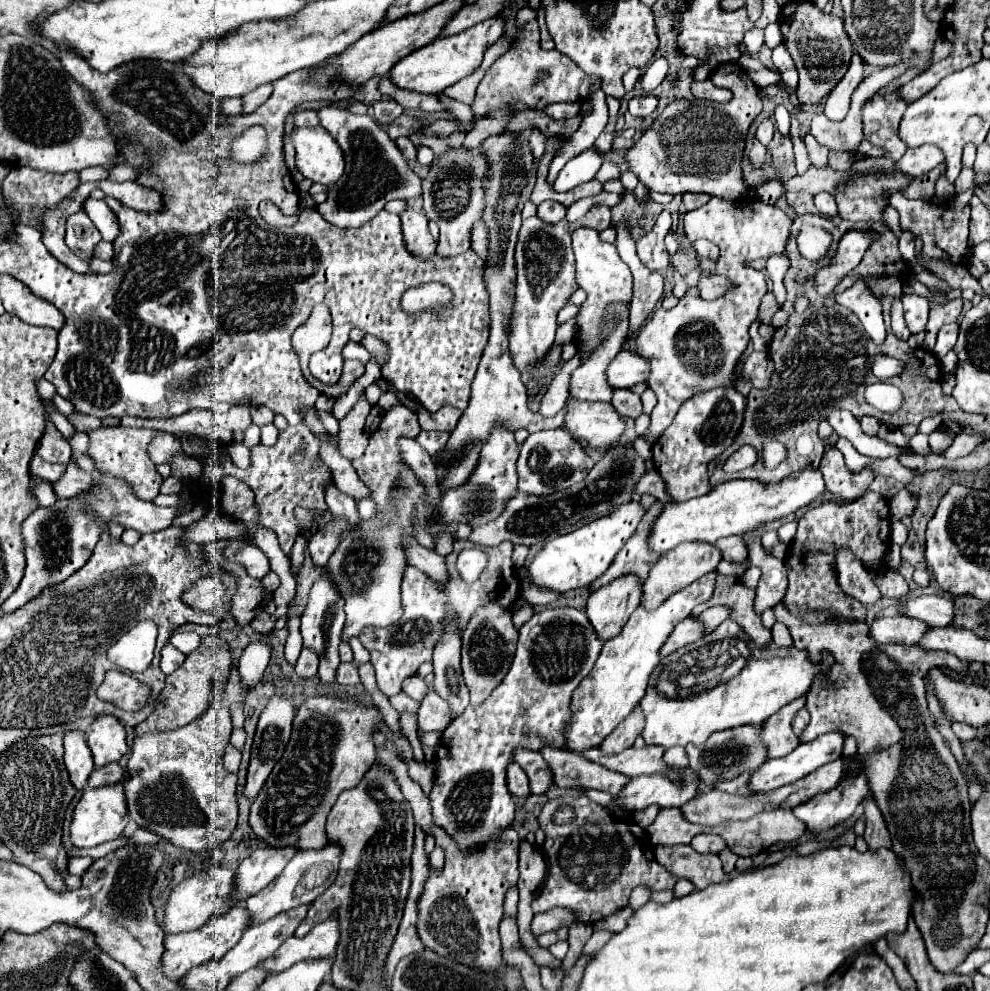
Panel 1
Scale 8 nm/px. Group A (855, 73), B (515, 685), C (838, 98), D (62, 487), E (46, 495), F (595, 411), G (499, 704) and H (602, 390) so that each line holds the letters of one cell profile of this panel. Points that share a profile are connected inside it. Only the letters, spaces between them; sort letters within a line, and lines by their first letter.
A C
B G
D
E
F
H

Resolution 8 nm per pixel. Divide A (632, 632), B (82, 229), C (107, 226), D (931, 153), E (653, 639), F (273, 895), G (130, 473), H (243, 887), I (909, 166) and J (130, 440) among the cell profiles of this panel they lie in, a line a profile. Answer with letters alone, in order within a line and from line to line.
A E
B
C
D I
F
G J
H

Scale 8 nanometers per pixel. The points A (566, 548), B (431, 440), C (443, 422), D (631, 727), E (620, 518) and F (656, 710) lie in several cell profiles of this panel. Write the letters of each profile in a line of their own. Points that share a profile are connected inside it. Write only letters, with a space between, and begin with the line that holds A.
A E
B
C
D
F

